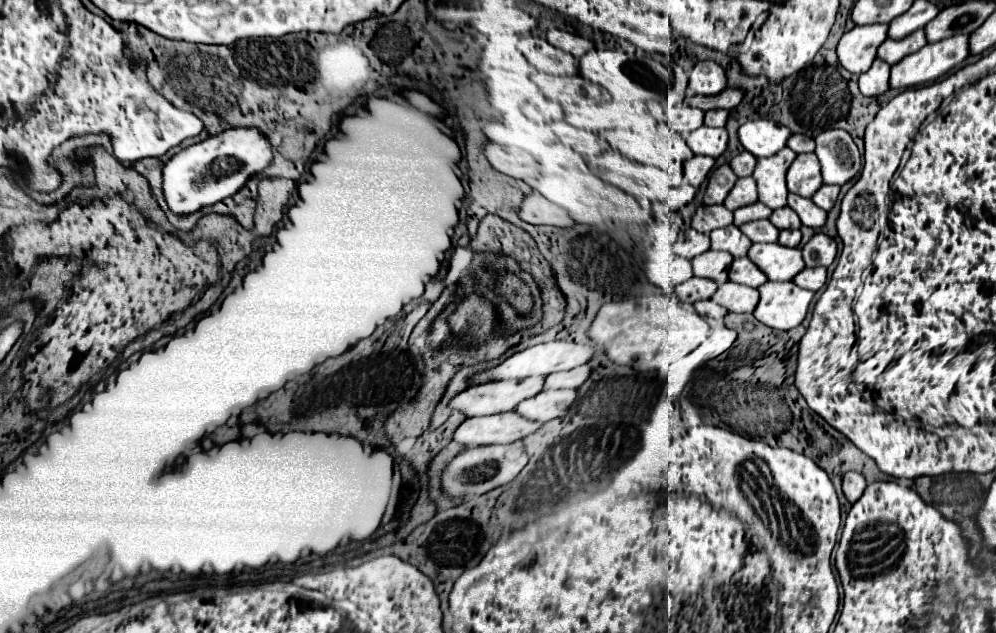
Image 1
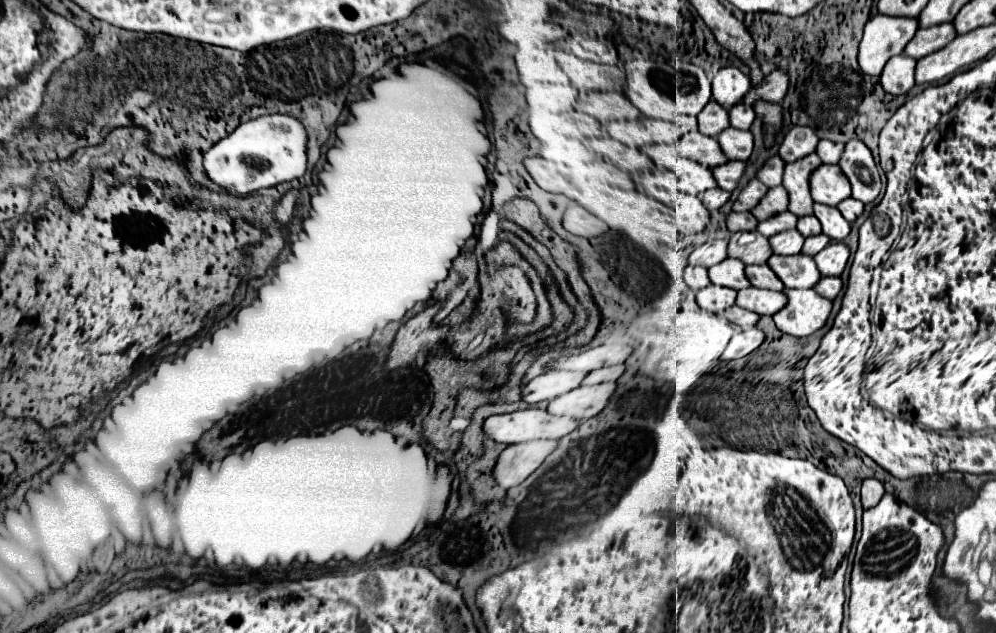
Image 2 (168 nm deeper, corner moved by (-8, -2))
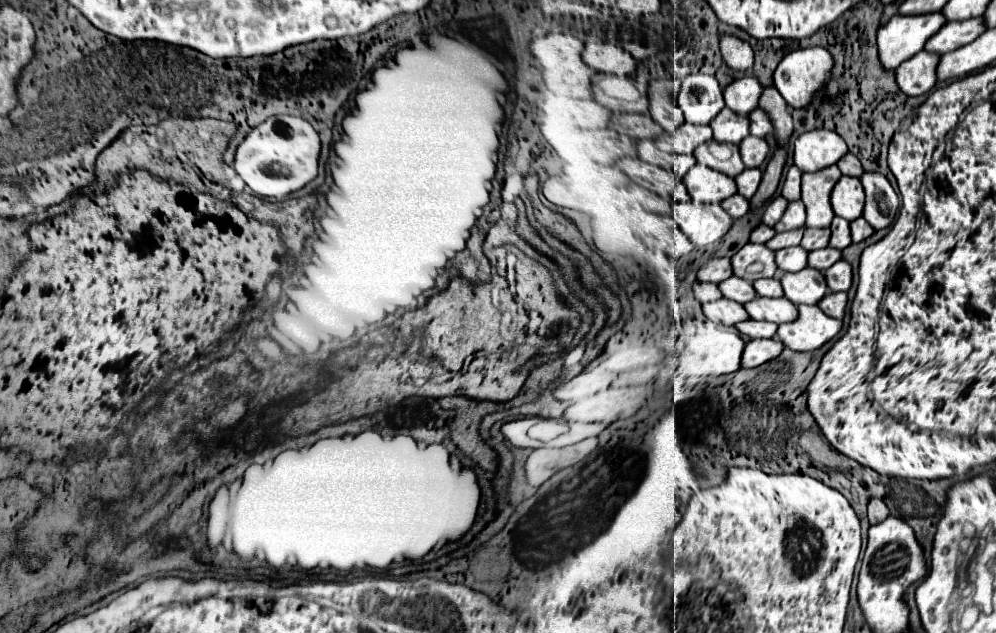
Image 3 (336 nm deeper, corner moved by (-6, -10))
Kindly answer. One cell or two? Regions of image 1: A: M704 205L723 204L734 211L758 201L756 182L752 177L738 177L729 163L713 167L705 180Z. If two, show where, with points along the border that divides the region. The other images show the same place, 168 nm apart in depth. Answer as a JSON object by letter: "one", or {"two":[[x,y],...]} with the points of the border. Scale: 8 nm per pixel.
{"A":{"two":[[738,177],[725,195],[723,203]]}}

